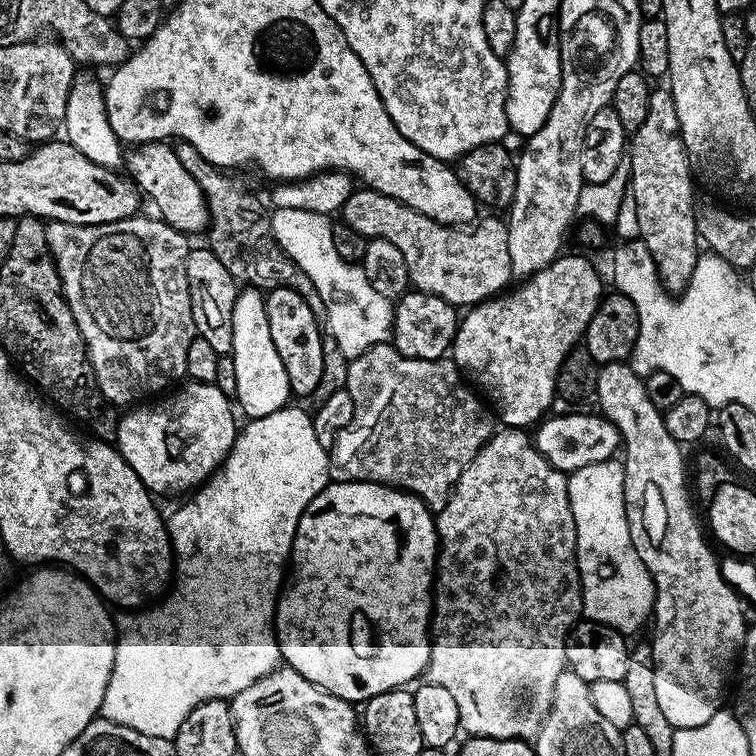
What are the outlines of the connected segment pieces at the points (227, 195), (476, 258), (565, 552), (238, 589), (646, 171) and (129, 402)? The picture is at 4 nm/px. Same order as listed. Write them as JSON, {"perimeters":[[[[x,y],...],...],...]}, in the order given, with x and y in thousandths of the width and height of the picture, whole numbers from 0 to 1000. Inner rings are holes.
{"perimeters":[[[[238,188],[231,192],[231,201],[247,229],[262,241],[271,267],[275,270],[278,295],[272,303],[274,321],[282,336],[304,357],[304,362],[319,377],[332,378],[343,384],[358,384],[361,381],[382,381],[399,394],[405,394],[405,405],[415,410],[415,426],[423,433],[426,447],[426,500],[421,505],[421,516],[415,516],[411,528],[419,536],[431,532],[437,521],[454,519],[458,515],[458,495],[460,493],[462,472],[447,463],[447,452],[442,452],[442,442],[437,437],[437,421],[431,421],[431,399],[426,399],[426,389],[415,380],[415,373],[405,361],[390,349],[388,344],[370,329],[368,320],[360,308],[360,287],[356,276],[344,271],[339,259],[332,259],[317,243],[306,238],[306,231],[298,230],[286,222],[257,193]]],[[[476,246],[472,254],[463,255],[455,265],[452,295],[463,299],[476,312],[487,317],[511,315],[511,320],[521,320],[521,325],[526,325],[526,331],[532,331],[532,341],[537,341],[540,369],[549,385],[583,392],[590,399],[602,405],[610,405],[610,402],[628,405],[636,397],[665,388],[673,380],[673,377],[671,378],[672,370],[679,369],[675,352],[672,298],[665,290],[655,291],[651,286],[655,284],[646,283],[640,292],[636,290],[628,299],[581,296],[563,288],[563,283],[553,283],[553,278],[548,278],[511,257],[497,254],[485,246]]],[[[668,565],[657,570],[632,595],[632,601],[611,622],[606,638],[599,643],[590,669],[575,679],[577,713],[579,729],[577,733],[577,761],[571,784],[571,819],[569,840],[571,858],[566,878],[561,882],[560,903],[585,907],[601,922],[608,946],[608,962],[620,975],[640,974],[660,979],[702,980],[714,968],[720,951],[733,923],[733,906],[749,886],[749,844],[757,827],[770,815],[770,795],[767,792],[767,755],[762,747],[762,697],[759,680],[754,675],[754,653],[751,652],[751,630],[741,624],[709,594],[705,578],[697,570]]],[[[370,545],[329,554],[323,566],[319,565],[312,574],[312,586],[308,587],[302,607],[296,610],[288,627],[282,628],[276,643],[263,647],[233,679],[221,684],[222,710],[228,713],[228,734],[230,737],[230,771],[221,784],[220,792],[210,802],[200,807],[180,807],[164,820],[164,827],[157,827],[153,837],[153,858],[151,860],[151,886],[146,892],[146,902],[140,907],[140,923],[135,923],[132,947],[146,955],[156,955],[183,966],[188,971],[198,971],[204,976],[220,976],[231,980],[235,960],[246,955],[246,944],[257,939],[274,926],[306,927],[308,921],[320,918],[325,907],[336,907],[341,897],[352,897],[364,884],[372,882],[373,869],[370,852],[365,847],[365,795],[370,791],[370,779],[378,767],[378,753],[384,746],[386,718],[394,701],[394,685],[410,669],[410,664],[427,646],[437,639],[434,628],[435,594],[421,585],[421,574],[415,574],[415,558],[411,553],[403,556],[370,556]]],[[[864,115],[860,124],[860,140],[854,144],[854,157],[841,175],[835,176],[833,194],[828,201],[833,214],[833,258],[840,266],[844,294],[844,317],[852,321],[856,343],[865,347],[868,360],[880,384],[890,389],[903,386],[918,362],[918,352],[929,343],[929,323],[921,310],[921,272],[923,261],[915,250],[918,224],[910,213],[910,200],[902,183],[902,172],[897,161],[897,146],[892,140],[892,130],[882,115]]],[[[190,284],[139,296],[89,296],[70,291],[61,300],[61,320],[79,364],[85,393],[122,476],[127,511],[149,537],[175,537],[194,530],[242,504],[246,463],[261,444],[246,368],[250,313],[217,290],[200,291]]]]}

